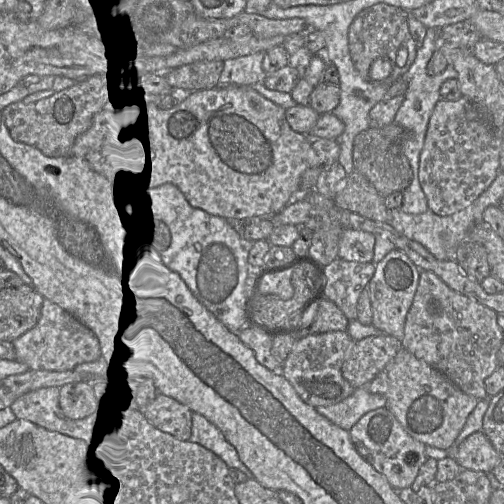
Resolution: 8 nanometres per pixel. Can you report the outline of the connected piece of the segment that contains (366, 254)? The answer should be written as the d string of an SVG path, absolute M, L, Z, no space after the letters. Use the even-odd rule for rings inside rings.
M344 229L339 240L338 258L346 261L373 261L376 236L356 229Z

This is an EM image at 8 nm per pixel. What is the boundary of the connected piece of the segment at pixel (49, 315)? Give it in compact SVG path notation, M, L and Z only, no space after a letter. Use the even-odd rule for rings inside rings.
M44 298L37 324L12 341L16 360L31 370L66 371L91 360L97 353L93 332L58 304Z

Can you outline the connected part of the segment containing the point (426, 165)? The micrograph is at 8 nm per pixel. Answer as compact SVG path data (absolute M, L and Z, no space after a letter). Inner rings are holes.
M466 97L456 101L440 99L429 120L418 172L429 210L449 216L474 202L500 171L502 137L503 129L496 129Z

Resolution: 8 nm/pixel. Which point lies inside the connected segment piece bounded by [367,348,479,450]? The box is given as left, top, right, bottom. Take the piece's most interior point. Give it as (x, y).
(430, 408)

